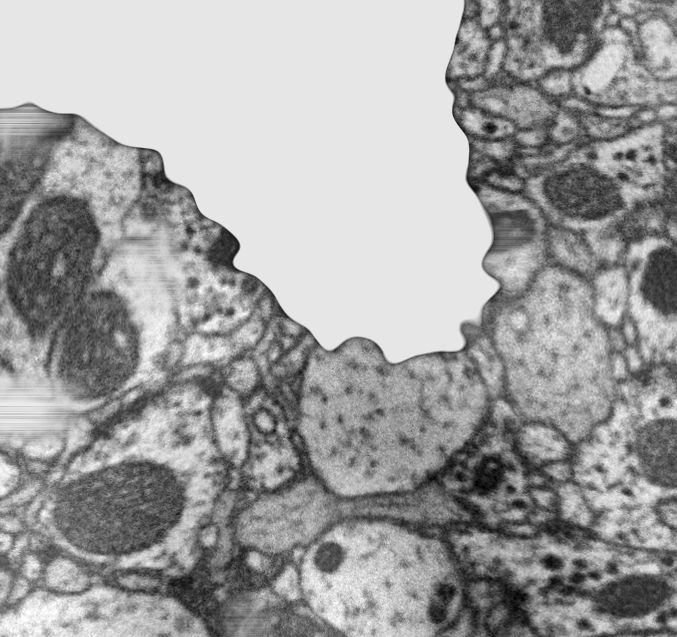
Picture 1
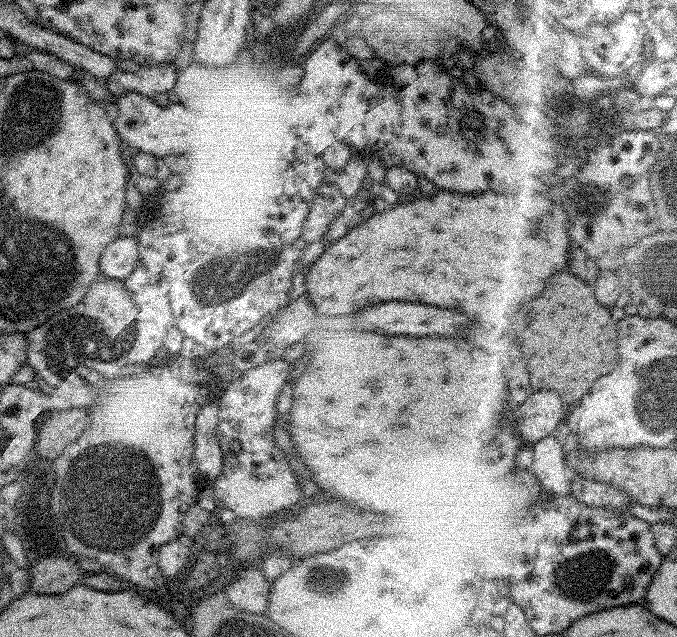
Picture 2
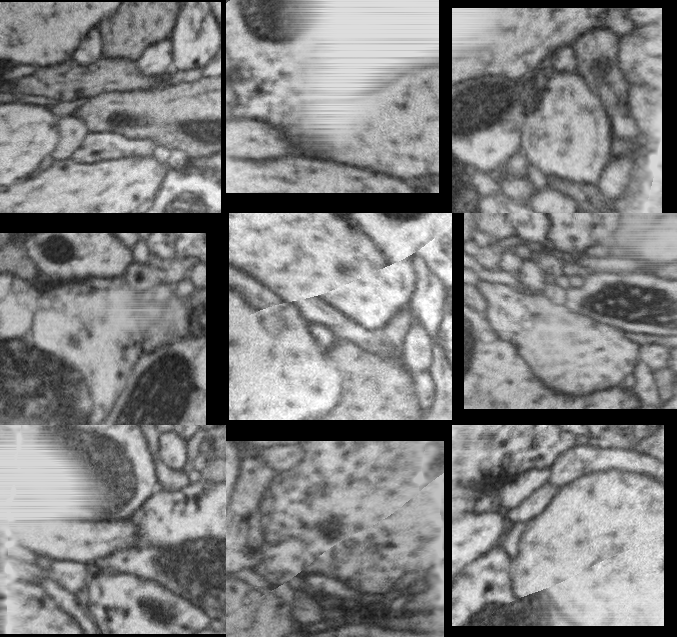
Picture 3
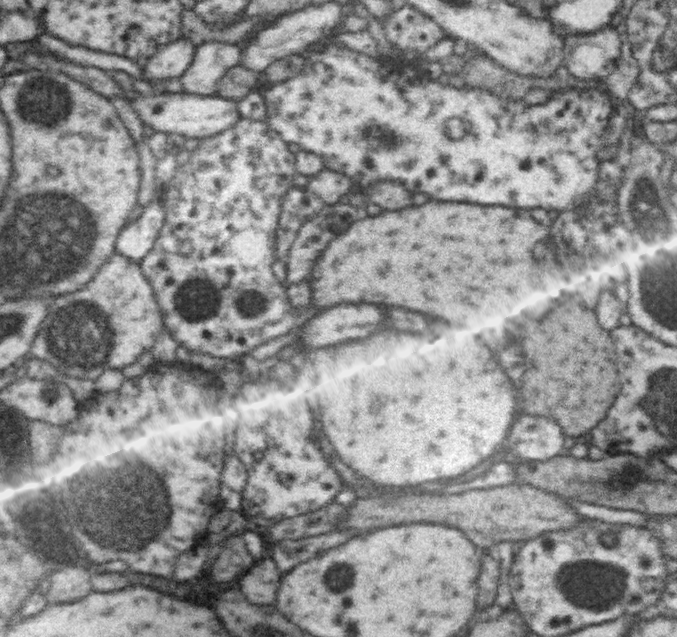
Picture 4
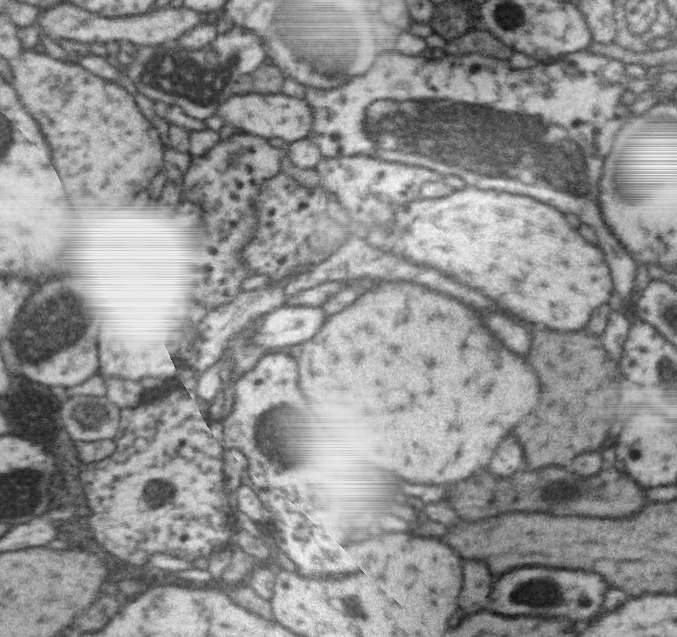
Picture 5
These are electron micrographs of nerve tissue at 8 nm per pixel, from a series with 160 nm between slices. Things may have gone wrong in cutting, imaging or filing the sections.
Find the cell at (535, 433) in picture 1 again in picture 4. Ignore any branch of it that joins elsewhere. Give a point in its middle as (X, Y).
(533, 439)

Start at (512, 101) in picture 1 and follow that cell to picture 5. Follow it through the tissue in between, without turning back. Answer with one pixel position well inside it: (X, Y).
(480, 42)

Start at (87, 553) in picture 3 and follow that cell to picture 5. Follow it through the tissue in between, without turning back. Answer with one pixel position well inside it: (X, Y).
(275, 115)

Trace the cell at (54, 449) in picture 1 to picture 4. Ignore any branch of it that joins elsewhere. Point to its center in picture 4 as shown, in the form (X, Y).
(50, 400)

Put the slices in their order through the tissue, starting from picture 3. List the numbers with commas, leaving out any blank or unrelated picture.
3, 5, 4, 2, 1

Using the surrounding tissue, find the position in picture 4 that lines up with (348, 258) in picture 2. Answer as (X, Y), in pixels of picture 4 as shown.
(324, 261)

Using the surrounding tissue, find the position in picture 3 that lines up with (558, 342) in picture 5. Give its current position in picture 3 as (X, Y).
(348, 331)

